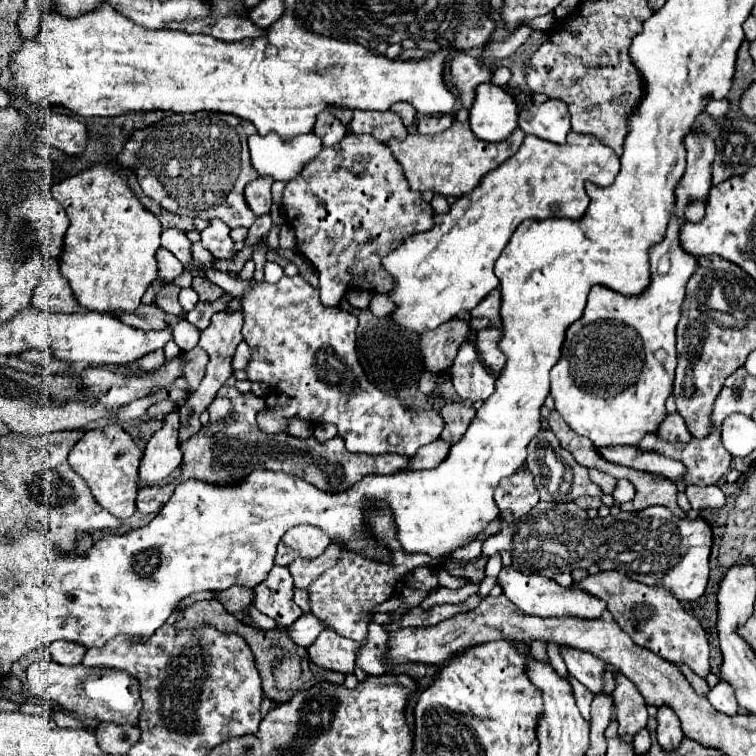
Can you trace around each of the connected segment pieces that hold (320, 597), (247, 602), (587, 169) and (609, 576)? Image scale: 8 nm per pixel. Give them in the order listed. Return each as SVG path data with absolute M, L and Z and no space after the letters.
M380 513L380 517L376 517L376 533L380 533L380 537L388 537L388 545L392 545L392 549L388 549L392 553L392 559L388 563L372 561L340 545L342 547L340 561L332 569L324 571L308 587L310 613L318 617L318 621L326 629L334 629L338 635L344 635L358 643L366 643L368 623L372 621L372 615L378 611L376 607L392 597L396 585L404 579L406 573L410 573L416 567L428 567L428 569L440 567L440 561L432 561L430 557L424 557L424 553L412 555L412 553L400 553L400 549L396 549L396 537L392 537L392 533L396 533L396 529L392 529L392 513Z
M232 587L226 591L218 591L216 599L222 601L224 609L228 613L232 613L238 621L244 621L244 625L252 625L258 627L250 617L248 617L248 607L252 605L252 589L244 589L244 587Z
M570 131L568 141L564 145L528 135L520 151L508 161L504 161L504 165L488 173L488 177L480 181L478 189L466 193L464 197L458 197L450 205L448 213L436 215L436 225L428 233L416 233L408 237L398 249L394 249L384 259L384 269L396 279L396 287L390 293L390 299L398 305L398 309L392 313L390 319L408 331L424 333L454 319L460 311L474 309L492 289L498 287L498 279L494 275L494 261L524 219L580 219L590 203L584 188L585 183L590 181L601 187L612 185L618 171L620 157L592 135Z
M598 571L596 575L588 575L582 581L574 581L570 587L586 589L586 593L592 593L594 597L606 601L608 611L612 613L616 623L630 635L636 645L646 647L672 663L682 661L700 677L706 677L710 673L710 649L706 633L700 621L682 609L672 591L636 583L618 571Z

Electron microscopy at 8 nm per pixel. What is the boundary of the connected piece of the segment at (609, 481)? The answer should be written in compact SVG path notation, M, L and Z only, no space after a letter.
M590 469L590 479L604 491L604 493L612 493L616 487L616 479L608 473L602 473L598 469Z

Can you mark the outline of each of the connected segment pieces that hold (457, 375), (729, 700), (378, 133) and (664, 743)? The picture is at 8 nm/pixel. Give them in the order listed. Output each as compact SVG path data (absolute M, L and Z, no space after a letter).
M468 339L460 347L450 373L454 377L454 387L456 387L456 393L460 395L460 399L484 401L494 391L496 377L480 361L472 339Z
M720 681L710 693L708 693L708 701L716 707L716 711L724 713L724 715L738 715L738 701L734 697L734 689L732 685L728 685L726 681Z
M354 111L352 123L350 123L352 133L368 133L380 143L388 143L388 139L406 139L408 131L402 123L402 119L392 113L392 111Z
M668 707L658 709L656 735L658 735L658 745L664 751L674 751L674 749L680 747L684 735L682 735L682 729L680 729L680 721L678 721L678 717L672 709L668 709Z

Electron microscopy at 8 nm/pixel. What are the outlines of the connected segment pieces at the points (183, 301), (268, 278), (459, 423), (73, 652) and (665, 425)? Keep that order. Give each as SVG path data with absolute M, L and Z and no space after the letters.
M182 288L179 297L179 303L183 308L183 313L180 315L180 318L185 318L188 311L192 311L198 303L198 293L192 288Z
M268 261L264 265L264 281L266 283L276 283L276 281L280 281L280 277L282 277L282 267L278 263Z
M446 403L440 409L442 417L444 417L444 431L442 431L442 439L456 443L460 441L460 437L466 433L476 409L474 407L466 407L464 403Z
M54 641L48 649L54 661L58 661L60 665L80 665L86 653L86 649L80 649L80 645L72 645L72 641Z
M678 413L666 415L666 419L660 425L658 437L664 437L664 441L680 441L680 443L688 443L692 439L686 423Z

